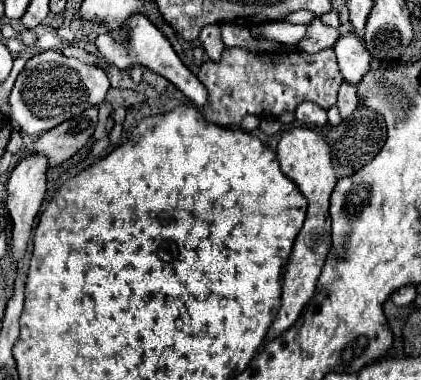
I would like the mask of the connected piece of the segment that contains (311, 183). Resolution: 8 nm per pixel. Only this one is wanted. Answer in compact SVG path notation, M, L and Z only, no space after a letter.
M291 128L283 132L279 144L277 144L277 156L281 170L299 186L303 196L309 202L307 218L301 228L301 232L295 238L291 260L287 266L287 274L283 278L283 296L281 296L281 308L271 324L271 330L267 334L267 340L279 336L283 330L291 328L305 304L311 300L311 294L315 294L315 284L321 274L321 268L325 264L327 252L331 248L331 218L329 218L329 196L333 192L333 186L337 182L337 176L333 172L331 164L331 148L325 140L325 136L313 128Z

